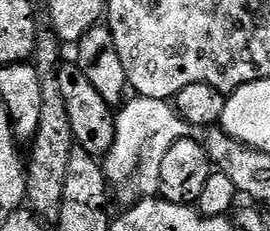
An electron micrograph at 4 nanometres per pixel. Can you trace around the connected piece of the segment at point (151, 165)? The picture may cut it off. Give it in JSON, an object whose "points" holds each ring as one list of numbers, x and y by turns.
{"points":[[138,95,124,100,115,115,113,147,101,161,108,186,123,185,123,197,127,203,134,202,136,198,156,196,165,151,169,151,169,147,181,138,192,136,192,133,193,127,179,117,174,104]]}

